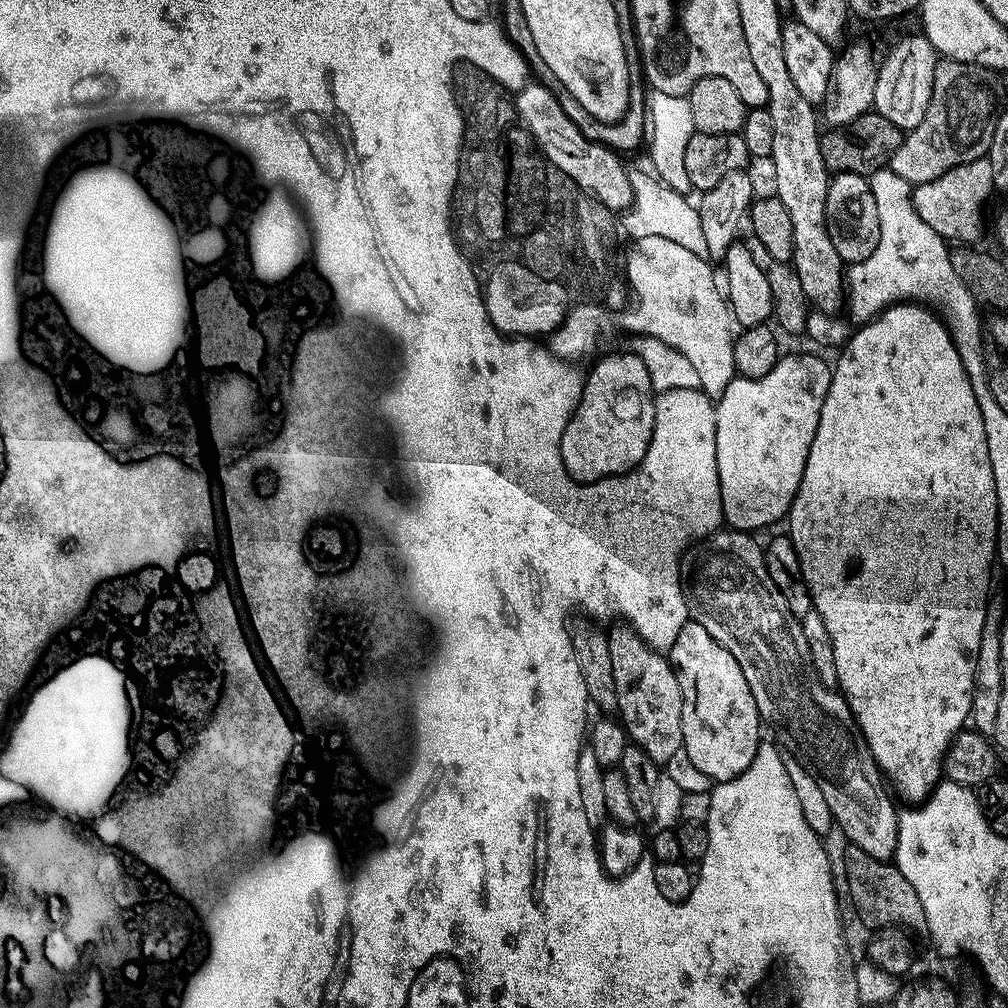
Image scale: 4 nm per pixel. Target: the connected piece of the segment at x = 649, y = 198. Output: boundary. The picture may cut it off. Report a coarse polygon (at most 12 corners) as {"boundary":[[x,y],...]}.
{"boundary":[[651,171],[632,172],[624,228],[709,261],[697,205]]}

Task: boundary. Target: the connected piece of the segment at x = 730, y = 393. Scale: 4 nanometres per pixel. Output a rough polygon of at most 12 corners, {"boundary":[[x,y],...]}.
{"boundary":[[781,355],[715,401],[725,521],[787,517],[832,368]]}

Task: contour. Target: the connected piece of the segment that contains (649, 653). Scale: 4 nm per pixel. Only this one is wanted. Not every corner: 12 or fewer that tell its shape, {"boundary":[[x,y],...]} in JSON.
{"boundary":[[627,626],[607,633],[618,716],[658,766],[681,755],[676,669]]}

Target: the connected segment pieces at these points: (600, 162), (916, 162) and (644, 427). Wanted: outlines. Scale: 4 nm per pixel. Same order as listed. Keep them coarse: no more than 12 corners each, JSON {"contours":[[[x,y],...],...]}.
{"contours":[[[536,82],[514,97],[544,159],[579,188],[608,198],[620,170]],[[937,59],[926,116],[898,146],[925,184],[987,157],[998,103],[978,65]],[[631,351],[583,377],[562,434],[577,485],[637,468],[650,374]]]}

